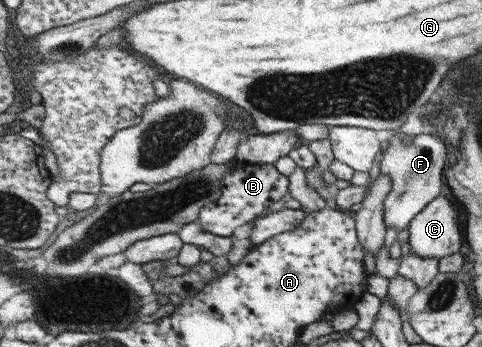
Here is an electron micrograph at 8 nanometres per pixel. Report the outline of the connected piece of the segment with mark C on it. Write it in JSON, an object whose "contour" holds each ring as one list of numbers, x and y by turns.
{"contour":[[437,195,433,201,427,202,425,207,415,214,409,221,409,252,419,257,439,257,453,254,459,250,461,244,461,230,459,230,459,218,457,208,443,196]]}

